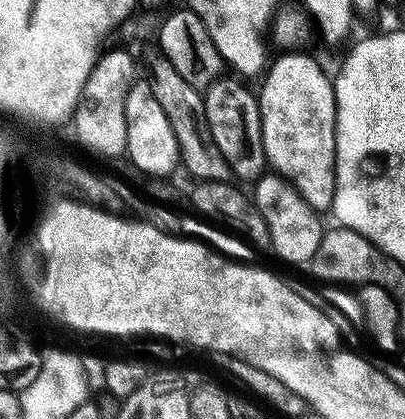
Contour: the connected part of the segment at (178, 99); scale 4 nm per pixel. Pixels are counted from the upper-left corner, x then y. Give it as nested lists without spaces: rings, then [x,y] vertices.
[[[155,54],[152,58],[151,76],[149,83],[153,94],[157,102],[161,102],[161,110],[165,110],[165,118],[169,118],[169,126],[173,126],[173,134],[177,136],[182,167],[184,169],[187,167],[188,174],[195,176],[196,181],[230,181],[233,175],[229,162],[225,162],[221,150],[211,141],[209,126],[205,118],[203,92],[185,82],[185,79],[181,78],[174,66],[162,54]]]

